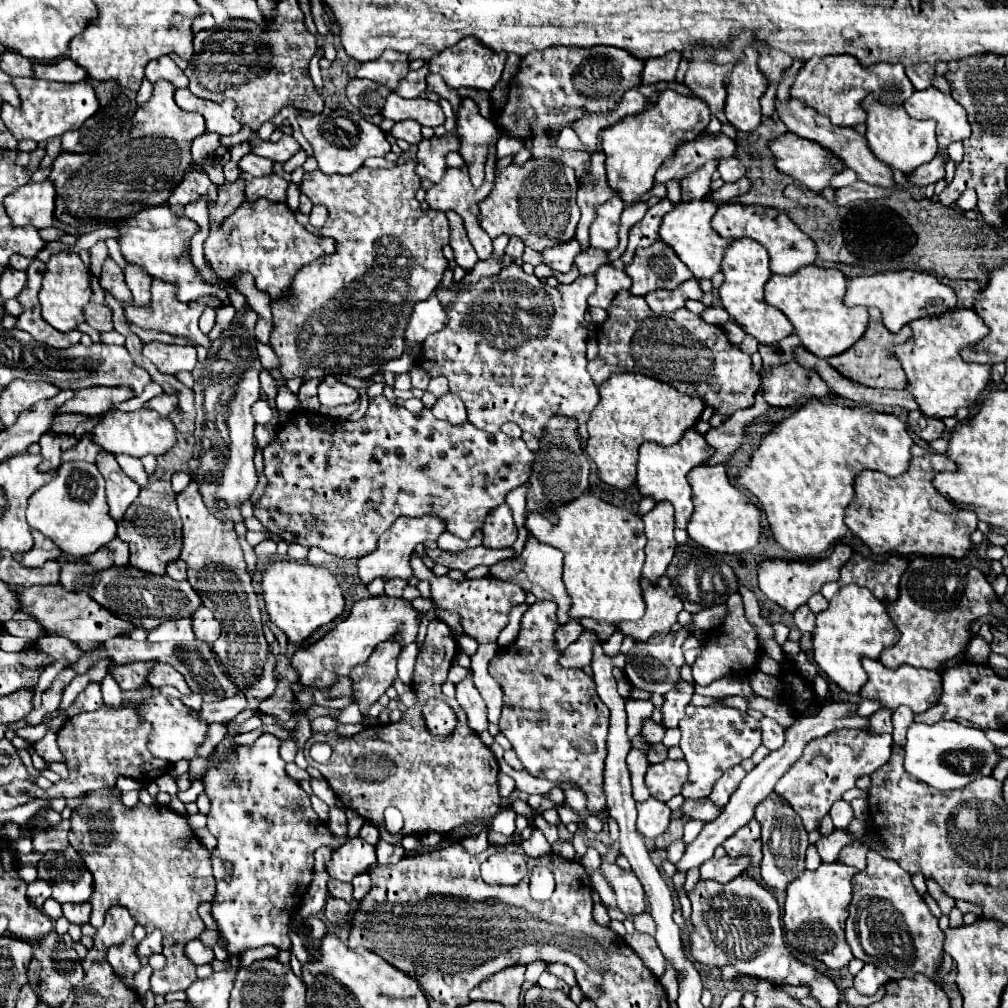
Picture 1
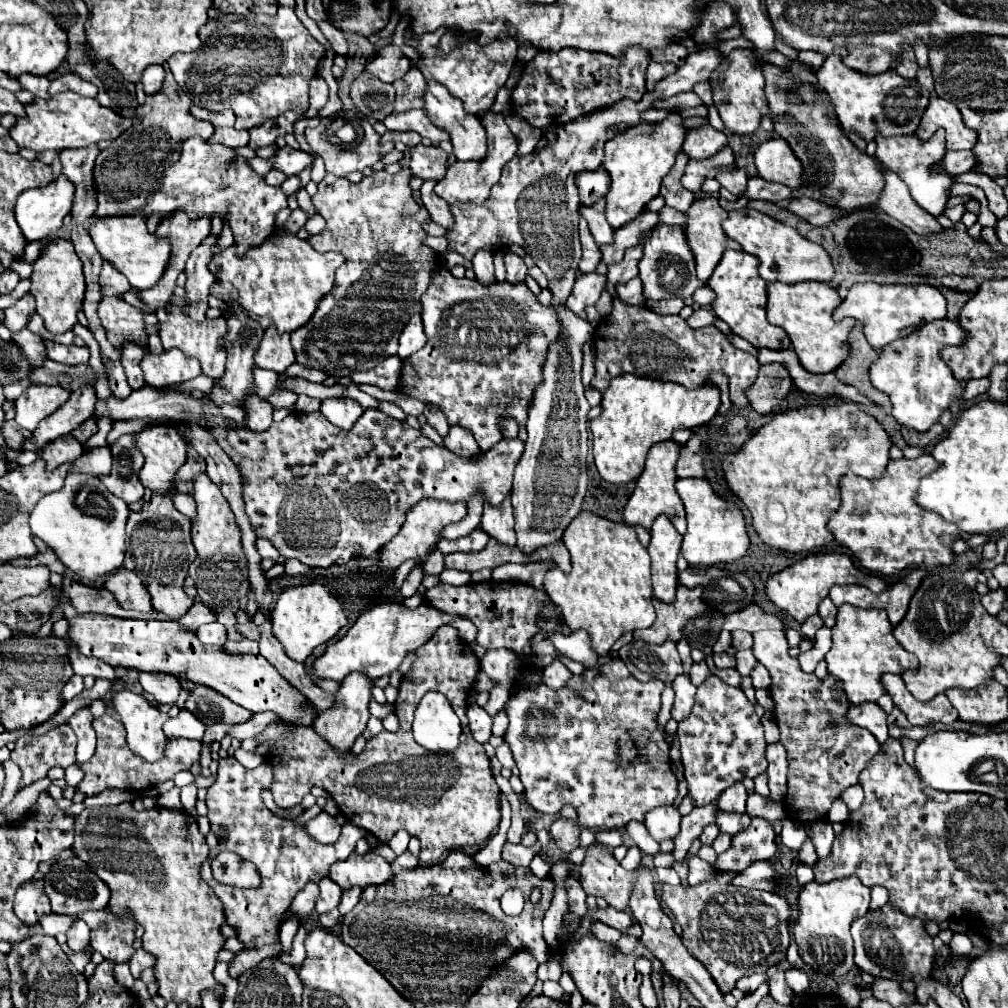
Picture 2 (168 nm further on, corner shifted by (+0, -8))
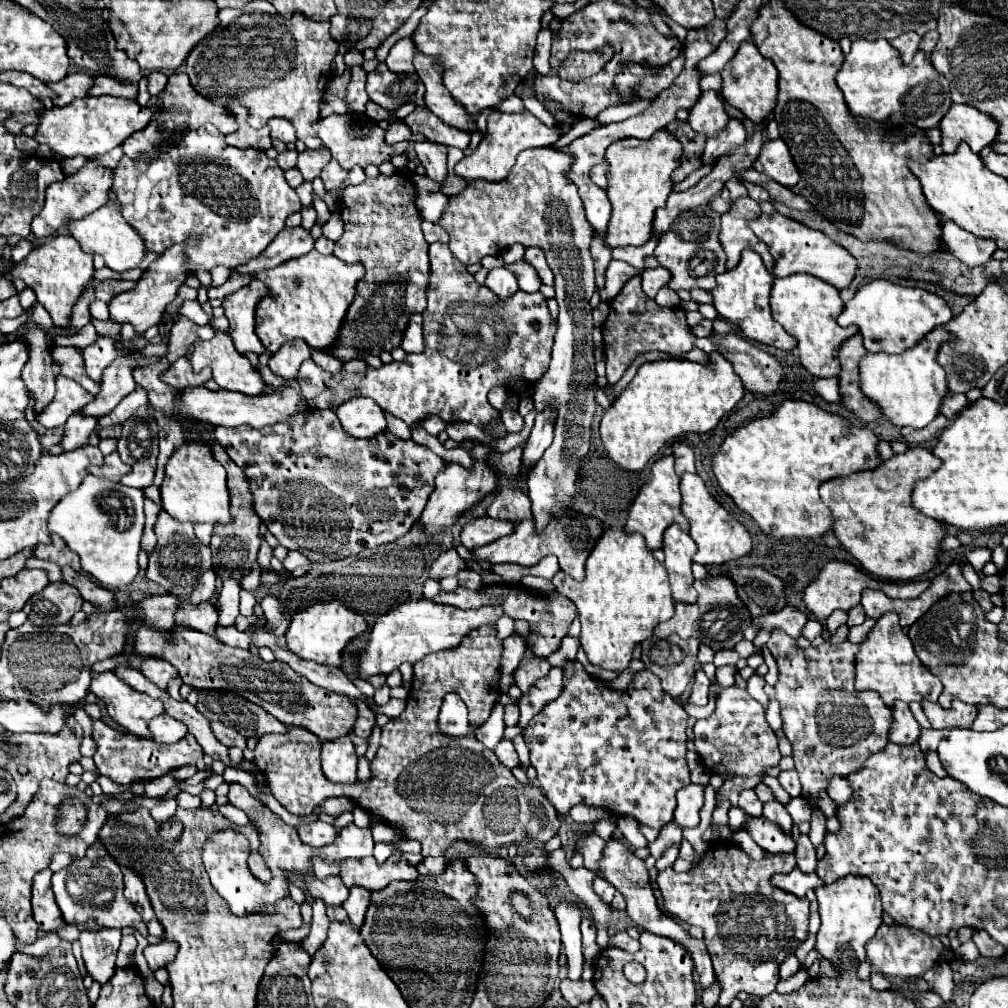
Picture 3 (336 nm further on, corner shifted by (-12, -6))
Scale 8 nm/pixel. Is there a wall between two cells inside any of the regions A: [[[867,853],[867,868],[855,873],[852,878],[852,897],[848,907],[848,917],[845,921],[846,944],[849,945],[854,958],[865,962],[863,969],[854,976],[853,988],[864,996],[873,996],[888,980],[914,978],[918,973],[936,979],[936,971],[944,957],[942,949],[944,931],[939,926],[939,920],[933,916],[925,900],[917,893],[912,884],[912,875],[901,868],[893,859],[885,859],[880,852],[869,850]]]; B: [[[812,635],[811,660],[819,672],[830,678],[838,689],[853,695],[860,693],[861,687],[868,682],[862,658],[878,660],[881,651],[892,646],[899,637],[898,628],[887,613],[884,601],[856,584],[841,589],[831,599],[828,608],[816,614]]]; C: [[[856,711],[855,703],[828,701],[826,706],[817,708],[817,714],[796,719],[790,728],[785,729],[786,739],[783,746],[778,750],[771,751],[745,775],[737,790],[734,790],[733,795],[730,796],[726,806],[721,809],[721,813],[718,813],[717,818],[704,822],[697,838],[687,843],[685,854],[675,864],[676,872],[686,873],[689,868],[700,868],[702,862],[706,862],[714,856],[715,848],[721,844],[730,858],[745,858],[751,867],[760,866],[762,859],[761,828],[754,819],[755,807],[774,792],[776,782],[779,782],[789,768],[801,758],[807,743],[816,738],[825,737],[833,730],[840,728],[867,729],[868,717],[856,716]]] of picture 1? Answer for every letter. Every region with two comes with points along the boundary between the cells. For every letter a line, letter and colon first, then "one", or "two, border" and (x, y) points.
A: two, border (866, 963), (873, 963), (890, 979)
B: one
C: two, border (753, 819), (739, 827), (722, 845)

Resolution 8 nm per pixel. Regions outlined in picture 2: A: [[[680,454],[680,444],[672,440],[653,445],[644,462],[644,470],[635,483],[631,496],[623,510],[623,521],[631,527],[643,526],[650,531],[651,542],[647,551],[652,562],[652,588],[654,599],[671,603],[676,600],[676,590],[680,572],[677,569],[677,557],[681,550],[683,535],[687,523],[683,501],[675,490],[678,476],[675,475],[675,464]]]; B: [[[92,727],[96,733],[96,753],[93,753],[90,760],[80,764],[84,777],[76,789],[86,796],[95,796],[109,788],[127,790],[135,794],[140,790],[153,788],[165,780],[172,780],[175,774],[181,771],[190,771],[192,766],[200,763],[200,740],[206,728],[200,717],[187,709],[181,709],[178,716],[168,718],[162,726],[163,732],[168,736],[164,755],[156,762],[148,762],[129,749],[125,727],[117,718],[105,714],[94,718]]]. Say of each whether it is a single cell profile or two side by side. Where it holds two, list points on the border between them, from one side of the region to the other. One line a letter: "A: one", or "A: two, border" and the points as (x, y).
A: two, border (650, 531), (652, 522), (662, 514), (682, 535)
B: two, border (168, 738), (171, 736), (181, 736), (199, 741)

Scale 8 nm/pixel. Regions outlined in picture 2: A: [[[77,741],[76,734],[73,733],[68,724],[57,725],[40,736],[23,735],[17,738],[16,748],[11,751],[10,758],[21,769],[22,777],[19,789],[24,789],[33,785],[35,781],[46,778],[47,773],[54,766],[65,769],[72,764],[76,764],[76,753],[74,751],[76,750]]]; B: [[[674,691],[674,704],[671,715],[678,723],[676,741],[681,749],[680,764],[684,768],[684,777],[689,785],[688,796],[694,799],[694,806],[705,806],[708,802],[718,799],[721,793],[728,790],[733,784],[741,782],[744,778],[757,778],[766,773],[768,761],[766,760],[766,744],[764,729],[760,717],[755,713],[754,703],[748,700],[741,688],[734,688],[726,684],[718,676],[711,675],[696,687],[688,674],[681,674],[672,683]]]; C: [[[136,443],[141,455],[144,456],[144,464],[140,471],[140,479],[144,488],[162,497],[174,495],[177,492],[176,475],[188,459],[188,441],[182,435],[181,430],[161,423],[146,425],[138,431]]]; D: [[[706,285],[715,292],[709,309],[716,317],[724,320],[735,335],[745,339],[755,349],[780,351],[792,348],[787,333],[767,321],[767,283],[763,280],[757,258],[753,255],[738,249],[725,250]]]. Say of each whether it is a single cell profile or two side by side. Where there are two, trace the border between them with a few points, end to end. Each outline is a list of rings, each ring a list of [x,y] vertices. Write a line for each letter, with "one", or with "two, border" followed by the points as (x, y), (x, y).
A: one
B: two, border (697, 687), (693, 694), (691, 711), (679, 722)
C: one
D: one

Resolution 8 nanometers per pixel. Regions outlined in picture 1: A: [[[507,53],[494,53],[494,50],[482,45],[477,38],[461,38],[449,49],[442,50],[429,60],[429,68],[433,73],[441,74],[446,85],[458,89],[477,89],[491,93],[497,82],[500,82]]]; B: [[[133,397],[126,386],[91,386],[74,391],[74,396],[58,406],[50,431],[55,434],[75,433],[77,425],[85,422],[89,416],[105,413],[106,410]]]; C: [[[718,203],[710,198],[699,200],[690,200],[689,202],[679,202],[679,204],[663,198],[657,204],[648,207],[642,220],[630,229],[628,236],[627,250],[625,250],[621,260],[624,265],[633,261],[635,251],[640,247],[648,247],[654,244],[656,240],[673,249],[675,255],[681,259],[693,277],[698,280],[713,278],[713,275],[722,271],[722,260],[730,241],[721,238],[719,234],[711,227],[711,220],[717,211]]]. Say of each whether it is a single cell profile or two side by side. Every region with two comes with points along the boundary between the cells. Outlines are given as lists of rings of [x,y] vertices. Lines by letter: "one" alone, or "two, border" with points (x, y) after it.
A: one
B: two, border (56, 415), (75, 412), (83, 413), (87, 417)
C: two, border (675, 204), (661, 219), (657, 230), (658, 238)

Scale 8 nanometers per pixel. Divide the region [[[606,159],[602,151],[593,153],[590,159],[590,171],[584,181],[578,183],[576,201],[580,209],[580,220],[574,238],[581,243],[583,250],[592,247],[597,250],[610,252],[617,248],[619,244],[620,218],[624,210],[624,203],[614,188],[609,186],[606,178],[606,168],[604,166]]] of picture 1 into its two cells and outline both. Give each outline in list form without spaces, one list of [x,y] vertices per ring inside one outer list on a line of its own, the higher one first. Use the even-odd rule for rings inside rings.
[[[602,151],[593,153],[588,177],[578,183],[576,201],[580,209],[580,220],[574,238],[581,243],[583,250],[590,248],[590,227],[596,217],[596,206],[617,194],[606,178],[605,159],[606,155]]]
[[[619,194],[596,206],[596,217],[590,227],[590,247],[610,252],[619,244],[620,218],[624,203]]]

